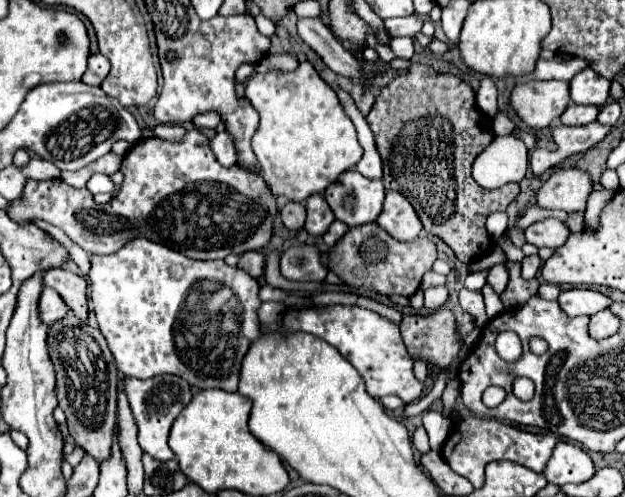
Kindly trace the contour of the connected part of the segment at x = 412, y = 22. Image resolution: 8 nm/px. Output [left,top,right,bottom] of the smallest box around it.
[385,16,423,36]

